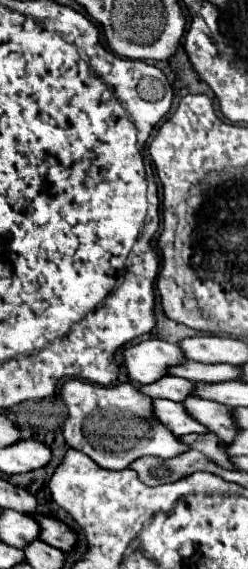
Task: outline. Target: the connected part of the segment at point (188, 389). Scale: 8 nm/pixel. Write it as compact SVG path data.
M164 375L158 381L148 383L148 385L140 385L134 381L132 381L132 385L148 397L162 397L162 399L170 399L170 401L184 401L188 395L192 395L192 381L182 379L182 377Z

